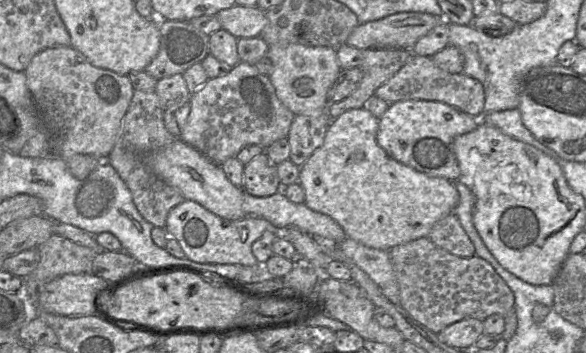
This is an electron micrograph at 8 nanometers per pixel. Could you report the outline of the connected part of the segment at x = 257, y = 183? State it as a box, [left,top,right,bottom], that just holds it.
[244,152,282,197]

